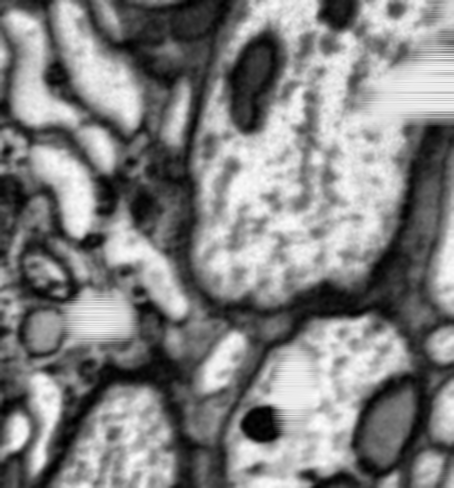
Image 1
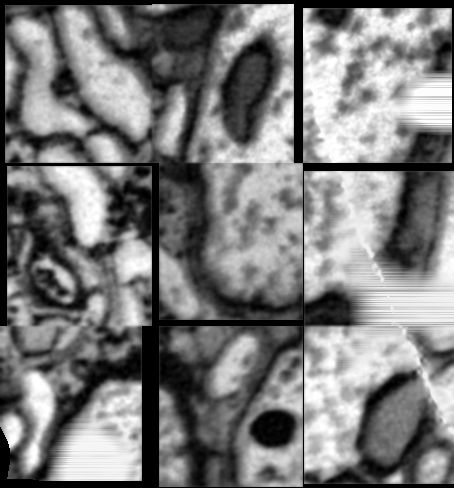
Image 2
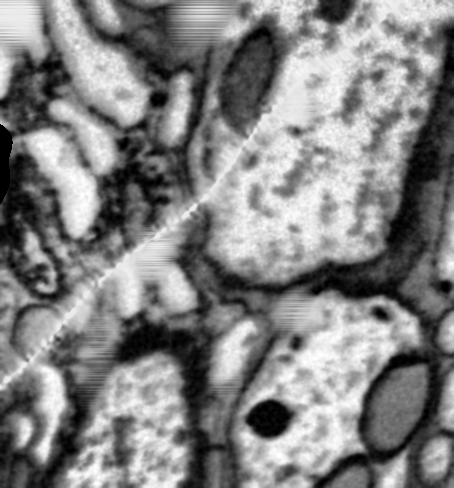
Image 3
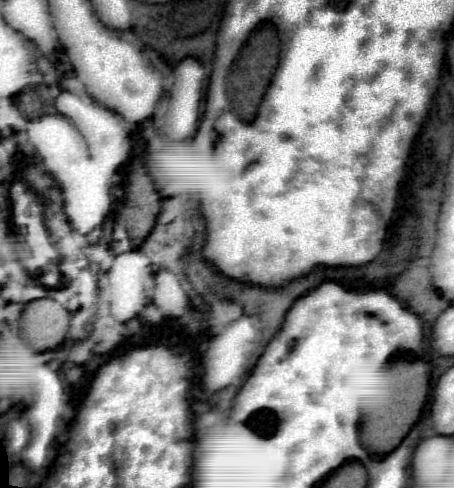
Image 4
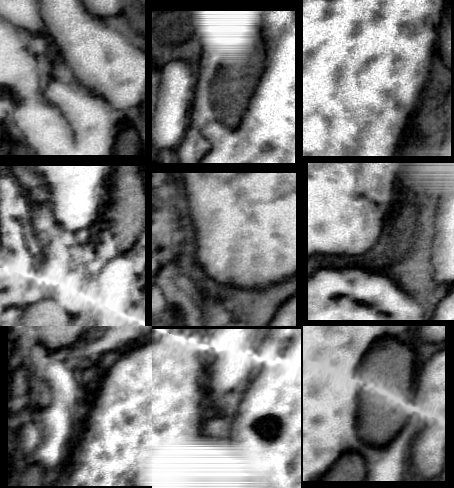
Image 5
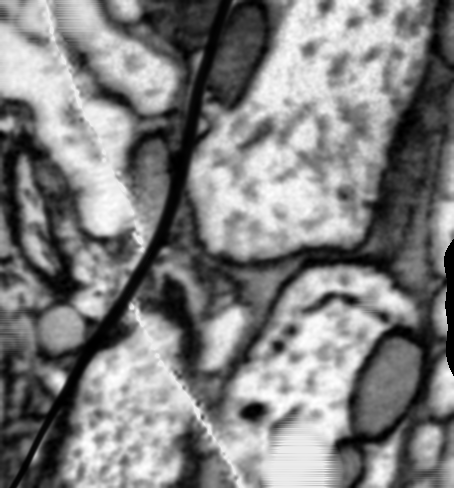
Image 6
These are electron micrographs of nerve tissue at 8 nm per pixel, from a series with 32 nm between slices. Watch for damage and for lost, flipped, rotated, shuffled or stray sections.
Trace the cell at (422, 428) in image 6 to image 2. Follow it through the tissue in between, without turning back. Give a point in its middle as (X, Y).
(431, 470)

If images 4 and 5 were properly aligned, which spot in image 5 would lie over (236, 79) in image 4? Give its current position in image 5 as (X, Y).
(221, 88)

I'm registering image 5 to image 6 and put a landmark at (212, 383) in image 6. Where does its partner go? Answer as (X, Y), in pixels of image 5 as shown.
(230, 398)

